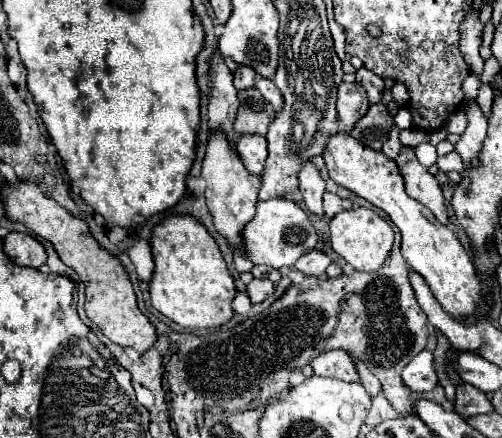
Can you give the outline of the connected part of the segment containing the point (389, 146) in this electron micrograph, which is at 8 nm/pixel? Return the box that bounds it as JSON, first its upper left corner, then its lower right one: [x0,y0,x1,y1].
[382,127,402,159]

